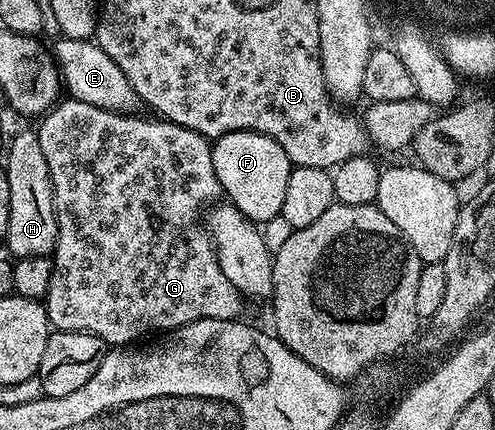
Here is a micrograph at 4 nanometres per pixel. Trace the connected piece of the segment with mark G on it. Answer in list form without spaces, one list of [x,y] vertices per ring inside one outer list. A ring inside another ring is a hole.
[[[63,99],[56,103],[48,113],[43,114],[37,125],[37,132],[41,139],[41,151],[45,151],[45,163],[49,163],[49,175],[57,215],[57,243],[53,254],[55,266],[53,267],[53,279],[49,281],[49,291],[45,298],[47,319],[52,330],[60,333],[77,331],[97,335],[107,347],[127,347],[138,342],[135,340],[145,336],[146,333],[159,335],[164,331],[185,327],[197,319],[233,321],[242,314],[239,312],[245,304],[244,298],[235,290],[233,283],[225,279],[225,271],[221,271],[221,263],[215,254],[214,245],[211,244],[211,235],[201,220],[204,210],[212,203],[218,202],[223,192],[221,183],[217,179],[217,171],[213,171],[212,142],[202,137],[197,131],[189,131],[171,121],[156,119],[151,115],[139,116],[135,113],[114,113],[101,107],[93,107],[93,103]]]

